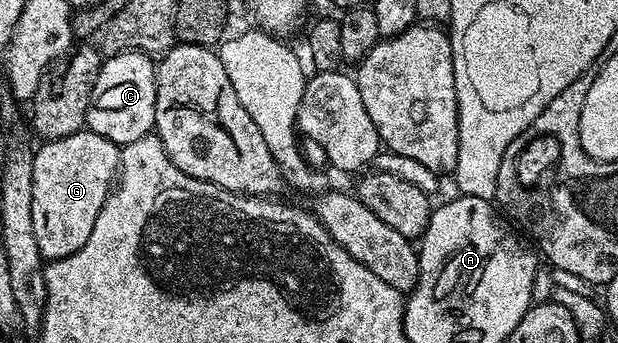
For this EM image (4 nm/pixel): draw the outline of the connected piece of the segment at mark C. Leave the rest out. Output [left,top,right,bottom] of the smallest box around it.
[85,53,157,147]

